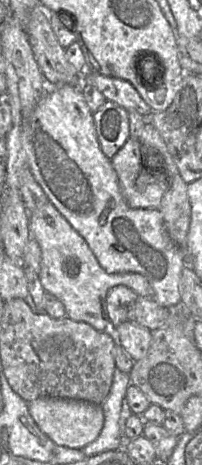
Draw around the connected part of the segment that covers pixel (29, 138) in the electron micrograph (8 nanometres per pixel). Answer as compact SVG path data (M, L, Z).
M46 84L45 93L41 96L37 106L35 107L33 113L28 119L28 122L25 124L23 128L23 131L21 133L21 141L27 155L28 168L31 171L35 181L42 188L47 198L54 205L57 211L66 219L66 221L72 226L72 228L86 241L87 245L96 257L101 268L103 268L104 271L106 271L109 274L131 272L143 275L144 277L146 277L152 288L151 297L161 306L169 307L181 302L180 279L182 269L186 264L186 258L183 252L169 238L164 226L162 214L158 209L131 208L127 205L125 199L121 194L118 183L118 177L115 170L112 167L111 160L104 155L100 148L93 121L93 113L90 111L89 107L85 102L85 99L80 90L80 86L68 84L62 86L53 86L51 84Z

